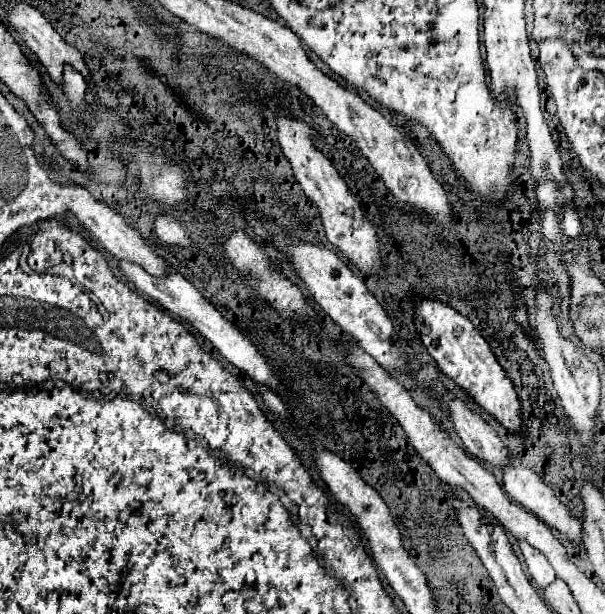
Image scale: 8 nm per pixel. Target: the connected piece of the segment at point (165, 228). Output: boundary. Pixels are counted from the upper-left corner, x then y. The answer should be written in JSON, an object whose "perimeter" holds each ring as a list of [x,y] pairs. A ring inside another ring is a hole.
{"perimeter":[[[159,215],[155,219],[155,231],[157,237],[163,243],[173,243],[173,245],[189,245],[189,237],[185,229],[179,225],[179,221],[171,215]]]}

